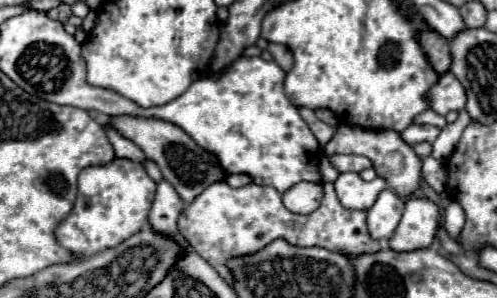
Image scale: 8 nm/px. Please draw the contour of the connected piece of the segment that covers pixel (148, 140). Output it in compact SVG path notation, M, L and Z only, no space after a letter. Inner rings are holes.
M115 115L115 117L109 117L109 125L115 131L119 131L119 135L123 135L125 139L137 143L143 149L143 153L159 165L163 179L167 179L173 185L173 189L177 191L177 195L185 203L189 203L189 199L193 199L193 195L199 195L209 183L215 183L215 181L223 181L225 179L225 171L217 163L217 157L211 155L209 151L201 149L175 123L163 121L163 119L155 119L155 117Z

